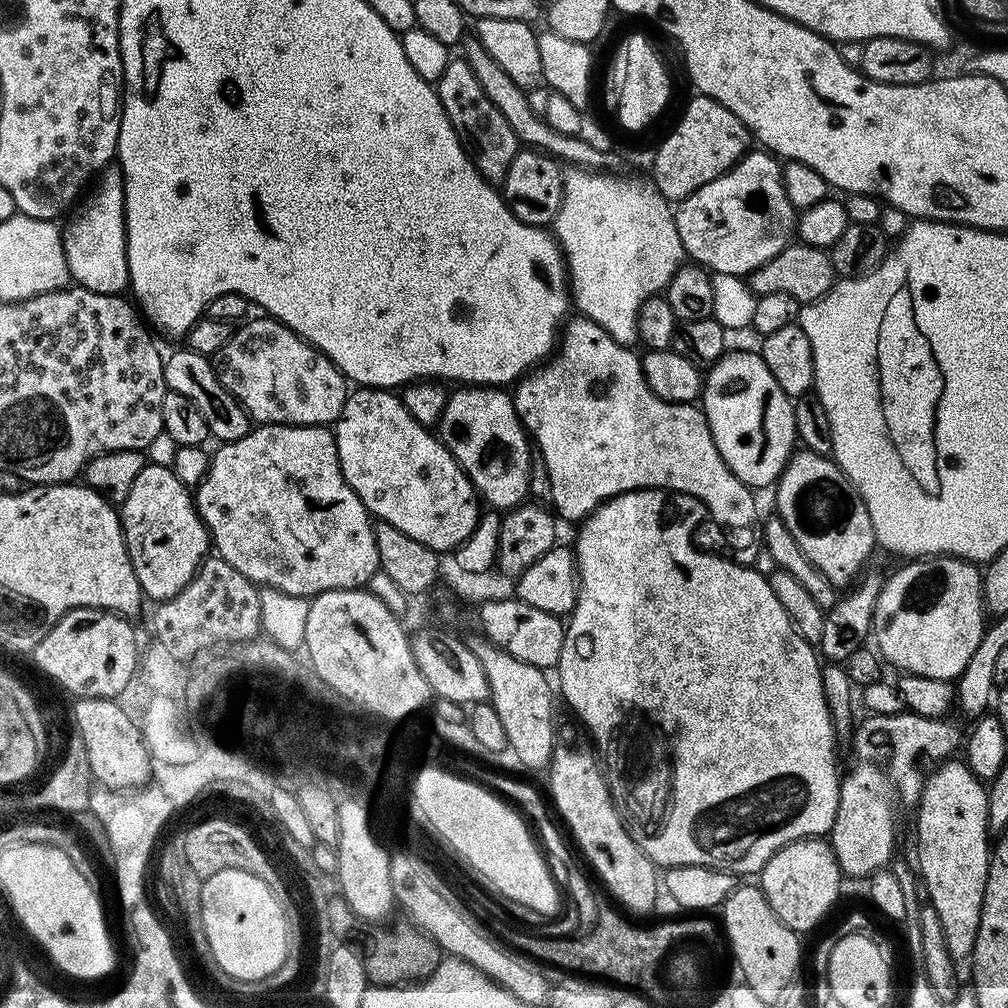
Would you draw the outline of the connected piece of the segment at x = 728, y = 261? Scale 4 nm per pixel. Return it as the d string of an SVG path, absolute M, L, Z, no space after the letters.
M767 150L759 151L749 151L729 172L691 192L675 209L685 253L709 273L747 277L787 247L797 231L798 212L787 197L781 161Z

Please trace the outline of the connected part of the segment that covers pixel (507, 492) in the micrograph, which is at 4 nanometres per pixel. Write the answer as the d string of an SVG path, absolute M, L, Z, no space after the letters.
M460 386L457 387L457 392L453 391L448 397L448 401L445 404L445 410L441 414L440 421L438 423L438 435L443 440L444 445L450 450L450 454L460 464L460 468L470 478L470 482L476 488L476 494L480 497L481 501L489 509L492 510L507 510L510 508L516 508L522 503L525 503L529 499L528 487L530 486L530 464L531 454L534 451L533 445L530 443L530 437L525 429L524 423L520 421L520 415L516 412L516 407L512 401L512 396L509 395L503 387L500 386Z

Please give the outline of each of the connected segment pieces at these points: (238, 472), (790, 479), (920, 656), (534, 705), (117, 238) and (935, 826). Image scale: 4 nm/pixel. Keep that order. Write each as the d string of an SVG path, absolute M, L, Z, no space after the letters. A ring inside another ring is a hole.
M260 424L253 427L242 438L230 440L219 445L220 449L211 453L208 462L208 472L204 475L204 481L195 485L194 499L196 509L208 528L208 534L215 551L234 570L246 574L264 588L274 588L277 592L285 592L287 596L302 596L311 598L319 592L329 592L339 588L364 588L377 572L381 571L378 546L375 545L375 527L373 517L368 508L360 499L358 494L346 482L342 474L342 466L338 458L338 446L336 445L336 434L331 427L323 424Z
M805 448L795 451L788 460L787 466L781 471L779 478L777 479L776 485L776 514L780 517L786 528L790 530L790 534L793 534L795 542L798 544L799 549L806 554L810 562L814 563L814 566L821 570L822 574L826 574L826 578L830 580L831 584L837 588L849 587L853 580L858 576L863 569L864 563L867 563L867 558L871 554L872 550L876 548L876 531L873 528L873 523L870 521L870 514L866 509L866 504L862 502L861 495L858 494L857 488L849 482L849 478L843 470L837 466L835 459L828 456L820 456L814 451L807 450Z
M929 556L905 564L908 564L905 568L885 579L884 588L878 594L872 615L875 647L887 663L889 660L894 667L901 668L901 673L955 681L966 670L966 662L970 662L974 650L978 650L978 642L984 637L986 609L981 569L973 561L961 560L958 556Z
M487 639L474 644L477 658L489 682L490 704L506 732L508 748L528 768L549 767L556 740L556 700L554 688L548 685L545 669L535 668L510 653L503 652ZM552 692L553 696L552 697Z
M109 166L99 173L95 184L83 197L84 205L82 200L79 207L71 213L73 216L68 228L66 224L63 229L64 253L69 277L79 287L110 296L123 293L130 284L128 238L124 226L124 176L119 167Z
M949 758L933 767L927 773L924 782L924 791L920 794L918 801L918 809L920 814L916 818L916 856L920 859L920 876L924 879L924 888L928 891L926 897L927 903L934 906L934 910L938 914L938 918L942 922L942 934L946 938L946 946L951 954L953 961L960 962L960 959L971 957L972 947L975 939L978 938L978 922L982 914L982 898L986 890L986 874L988 873L988 857L990 855L990 840L988 844L988 836L990 837L990 829L988 825L988 791L989 789L972 773L972 769L968 767L963 759Z

